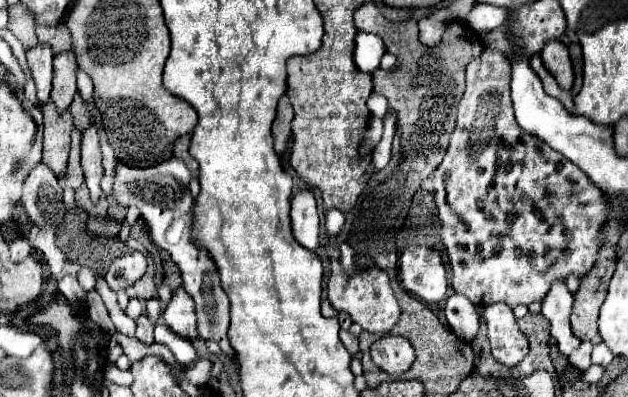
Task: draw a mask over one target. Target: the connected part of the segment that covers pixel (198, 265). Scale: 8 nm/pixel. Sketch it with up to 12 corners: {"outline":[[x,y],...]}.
{"outline":[[117,160],[113,196],[179,266],[197,332],[233,356],[229,298],[191,242],[191,172]]}

